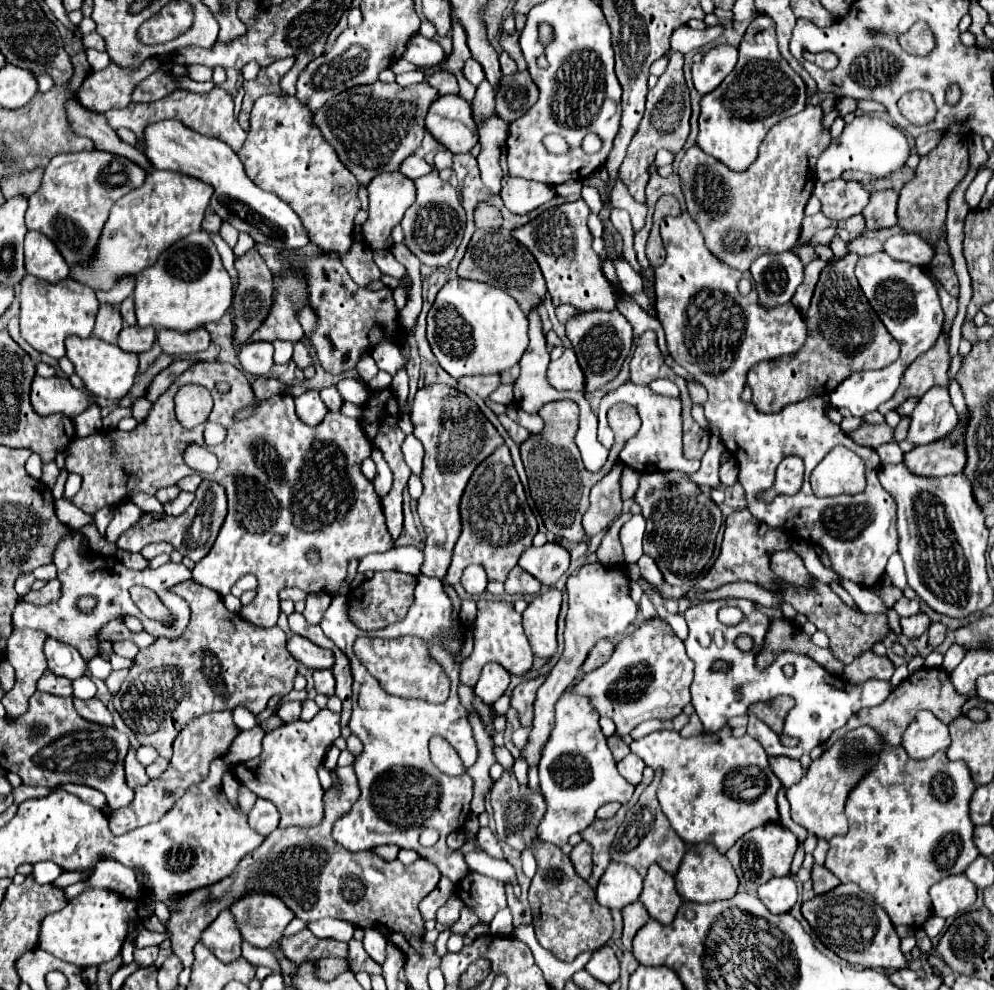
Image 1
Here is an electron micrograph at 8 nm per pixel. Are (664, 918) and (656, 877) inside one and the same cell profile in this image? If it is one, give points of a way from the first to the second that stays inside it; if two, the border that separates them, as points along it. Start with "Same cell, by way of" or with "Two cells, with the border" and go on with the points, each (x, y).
Same cell, by way of (666, 897)

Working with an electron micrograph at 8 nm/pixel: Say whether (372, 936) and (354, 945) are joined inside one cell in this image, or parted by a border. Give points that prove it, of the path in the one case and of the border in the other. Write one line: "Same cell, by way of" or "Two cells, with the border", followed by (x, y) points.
Two cells, with the border (362, 941), (367, 954), (373, 960), (382, 964)

